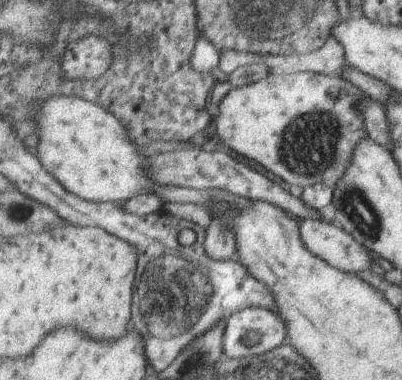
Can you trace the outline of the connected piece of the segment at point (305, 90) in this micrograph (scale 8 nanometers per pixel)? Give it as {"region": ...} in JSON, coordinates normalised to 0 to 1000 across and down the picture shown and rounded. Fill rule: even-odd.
{"region":[[[694,189],[669,195],[642,216],[577,229],[547,268],[537,303],[537,342],[547,368],[592,405],[644,426],[669,455],[694,463],[719,487],[754,497],[791,479],[828,492],[861,461],[876,434],[883,392],[915,353],[913,318],[896,303],[896,266],[913,247],[873,211],[796,189]]]}

